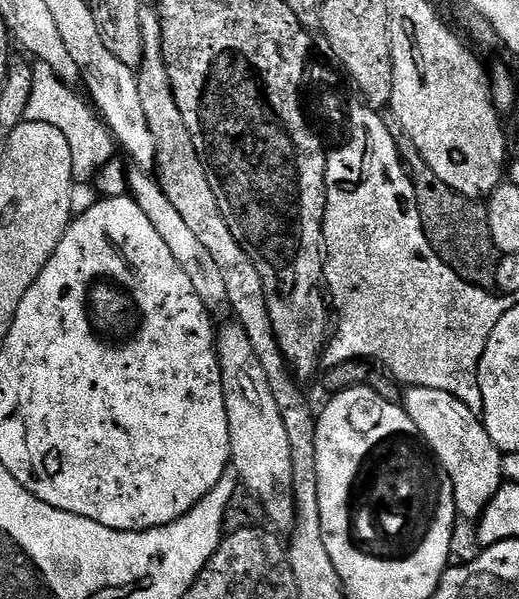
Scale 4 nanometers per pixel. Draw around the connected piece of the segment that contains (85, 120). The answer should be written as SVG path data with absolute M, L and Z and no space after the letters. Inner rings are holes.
M40 63L33 65L33 82L31 83L31 100L27 102L26 121L51 123L51 127L63 131L67 147L71 147L71 175L74 182L92 182L98 171L108 161L114 160L115 142L113 134L106 128L96 109L74 86L66 85L51 71L51 67Z

